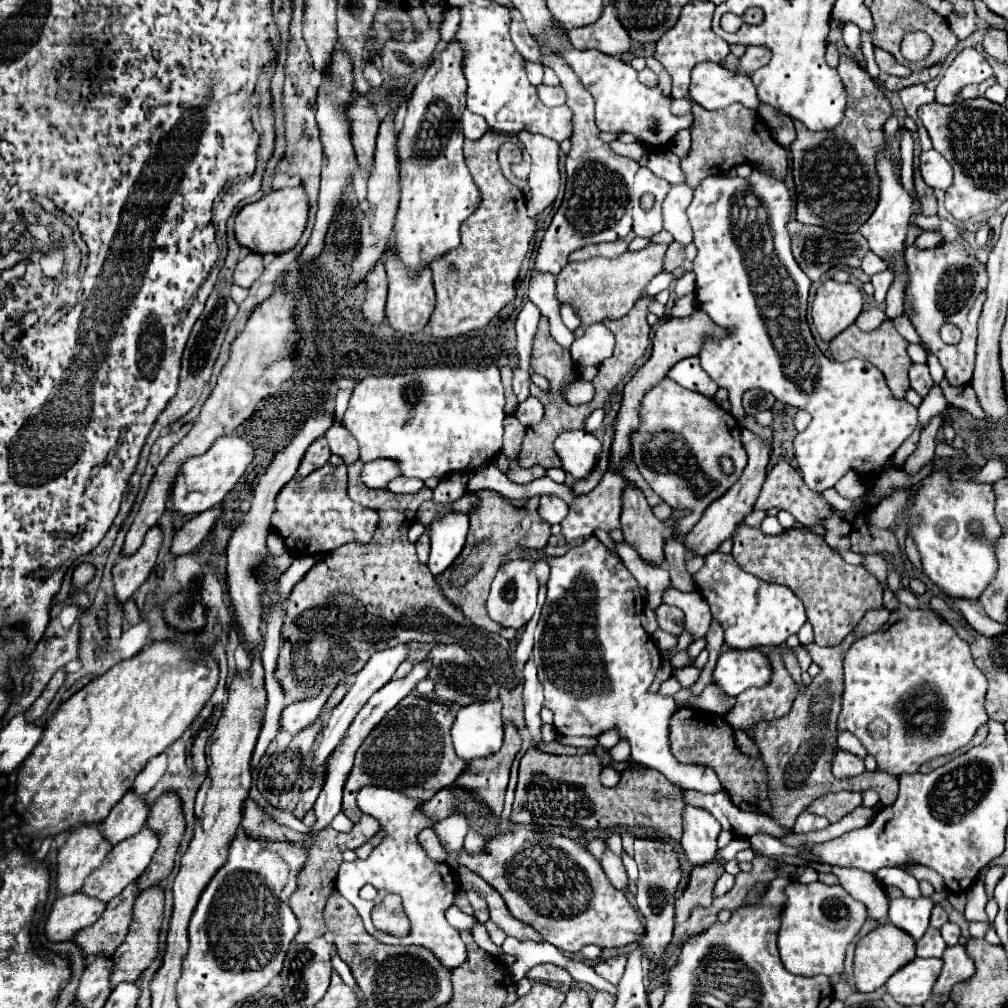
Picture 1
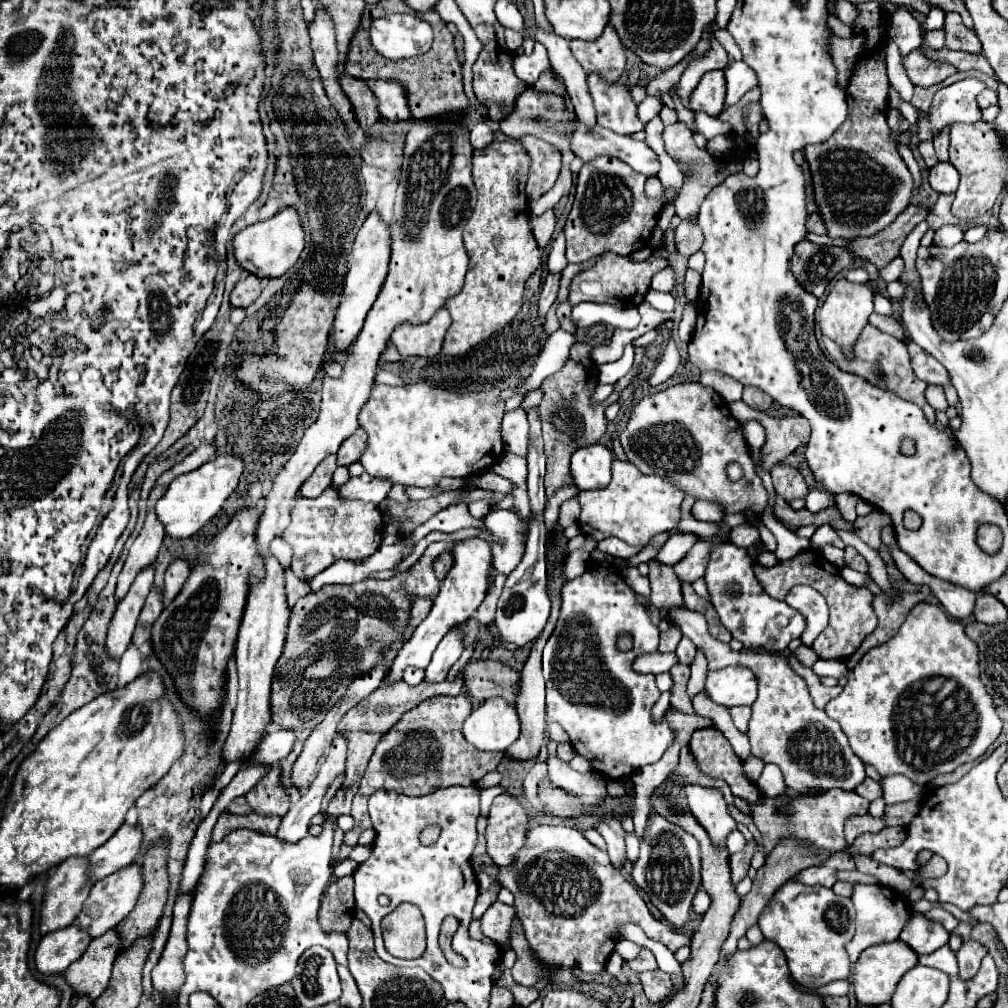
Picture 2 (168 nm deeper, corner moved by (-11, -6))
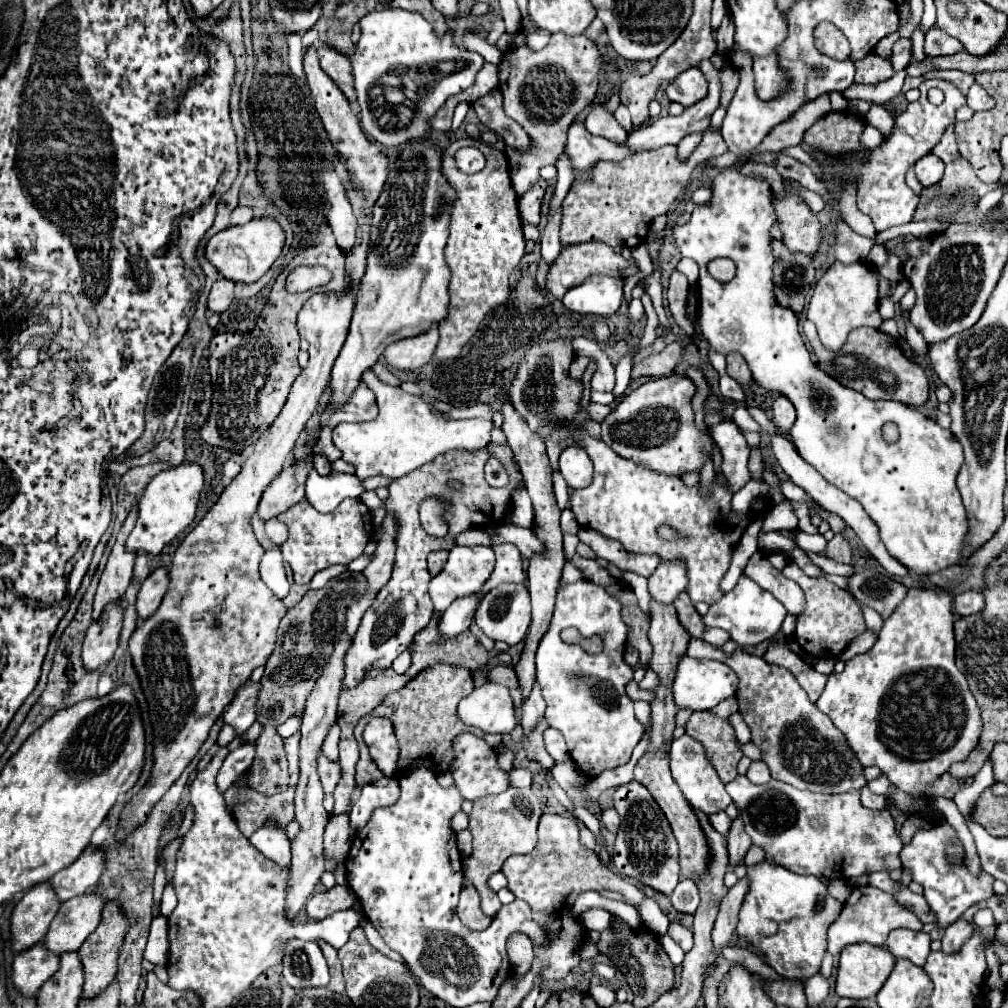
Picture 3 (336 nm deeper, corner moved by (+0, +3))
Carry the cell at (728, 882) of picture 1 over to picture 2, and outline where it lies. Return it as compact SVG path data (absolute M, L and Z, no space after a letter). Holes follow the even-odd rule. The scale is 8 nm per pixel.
M698 889L696 897L694 897L694 901L692 901L692 911L694 911L696 915L704 915L704 913L708 911L708 907L710 907L710 897L708 897L708 893L706 893L704 889Z

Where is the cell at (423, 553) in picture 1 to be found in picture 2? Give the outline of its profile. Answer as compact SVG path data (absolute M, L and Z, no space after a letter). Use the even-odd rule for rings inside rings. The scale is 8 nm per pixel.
M444 553L434 561L434 573L440 581L444 581L444 577L448 575L450 569L452 569L452 553Z

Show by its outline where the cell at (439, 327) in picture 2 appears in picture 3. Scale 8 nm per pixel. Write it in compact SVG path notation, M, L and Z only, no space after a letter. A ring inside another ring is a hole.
M433 322L429 326L429 330L423 332L423 334L391 342L385 348L383 356L385 356L385 360L391 368L417 370L431 360L431 356L435 352L435 346L437 346L437 340L439 340L437 322Z

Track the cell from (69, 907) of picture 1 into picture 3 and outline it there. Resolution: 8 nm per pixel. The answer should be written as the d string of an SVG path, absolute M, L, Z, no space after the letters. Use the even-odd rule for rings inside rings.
M37 942L13 960L13 984L25 996L35 996L47 978L59 970L59 956L49 954L45 942Z

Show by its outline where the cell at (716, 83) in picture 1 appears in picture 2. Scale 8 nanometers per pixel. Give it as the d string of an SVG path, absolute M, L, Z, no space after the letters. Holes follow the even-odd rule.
M708 71L694 93L690 95L690 109L692 111L704 111L706 115L718 117L724 109L724 97L726 97L726 81L722 71Z

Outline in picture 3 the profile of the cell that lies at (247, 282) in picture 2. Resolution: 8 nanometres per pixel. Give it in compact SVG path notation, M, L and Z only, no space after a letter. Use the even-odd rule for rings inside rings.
M219 278L213 284L211 294L209 294L209 302L207 302L209 310L213 310L213 312L225 312L231 306L231 302L233 302L233 288L235 288L235 284L231 280Z

